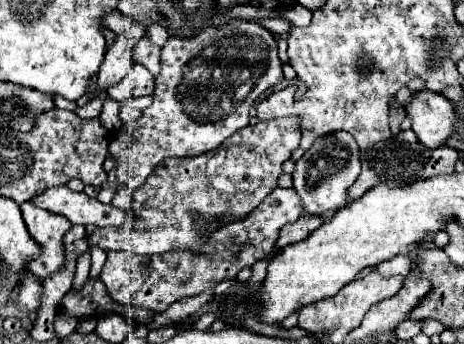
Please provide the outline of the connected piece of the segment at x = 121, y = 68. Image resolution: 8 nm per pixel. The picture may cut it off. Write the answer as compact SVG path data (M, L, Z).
M132 24L126 34L116 36L114 44L108 48L108 52L104 56L104 62L98 72L96 88L90 94L90 100L96 98L100 92L106 92L110 86L118 84L130 72L130 68L134 64L134 46L142 38L144 30L146 28L142 28L142 24Z

